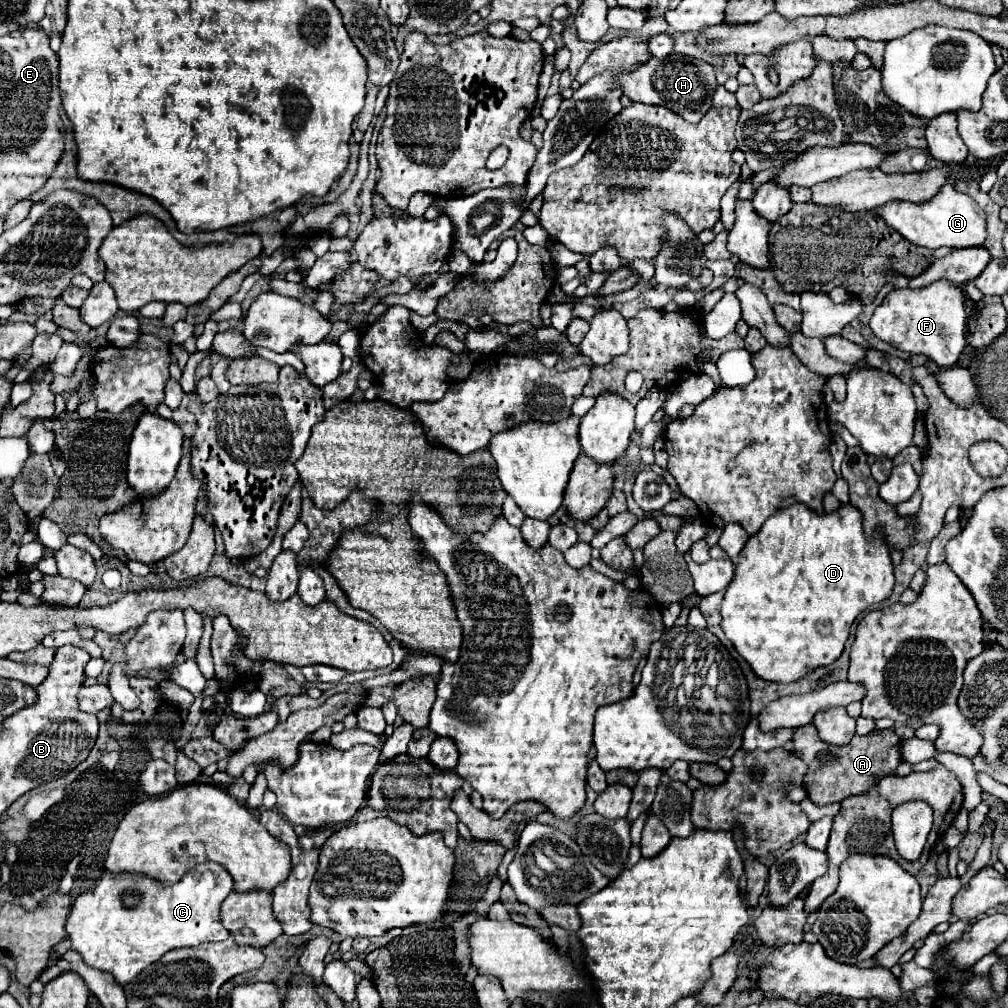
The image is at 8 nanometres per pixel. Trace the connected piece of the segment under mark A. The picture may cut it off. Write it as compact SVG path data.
M813 724L795 728L791 738L793 752L807 764L807 774L803 778L807 796L813 804L825 806L831 802L843 802L847 796L863 794L867 788L875 786L877 780L895 772L901 764L901 740L893 730L871 732L867 736L853 736L851 744L843 748L831 748L823 744L815 732Z

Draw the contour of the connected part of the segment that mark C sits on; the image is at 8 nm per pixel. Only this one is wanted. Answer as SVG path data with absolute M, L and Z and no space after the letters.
M211 862L197 864L177 884L171 884L171 888L159 888L159 884L151 884L151 880L141 878L143 876L139 876L139 880L135 880L135 876L123 876L123 880L111 880L111 876L103 872L93 892L77 896L67 918L67 936L71 940L71 950L79 952L87 966L109 972L119 986L127 986L141 970L157 962L165 952L173 948L193 948L203 942L221 942L229 938L229 932L219 920L221 902L233 890L233 878L229 876L229 872L225 872L225 868Z

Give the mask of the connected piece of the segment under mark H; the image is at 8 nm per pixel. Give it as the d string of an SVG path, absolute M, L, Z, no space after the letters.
M671 52L663 60L651 58L649 62L641 64L631 76L621 76L619 86L623 86L625 96L629 96L633 102L643 102L651 106L663 106L683 120L697 124L709 108L713 108L713 94L717 90L717 80L715 80L715 68L701 60L701 58L691 58L681 52Z

